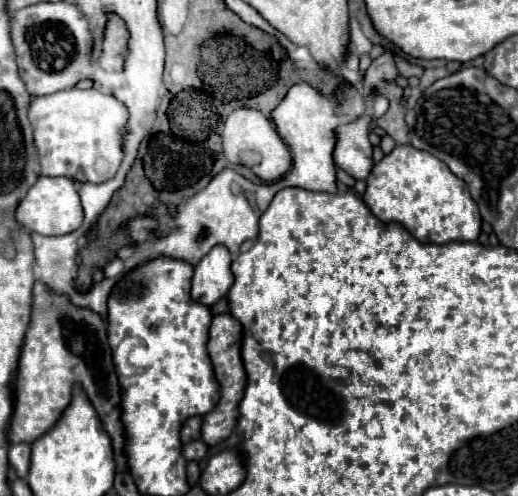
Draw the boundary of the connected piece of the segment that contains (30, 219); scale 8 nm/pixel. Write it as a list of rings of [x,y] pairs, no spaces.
[[[40,176],[36,184],[28,190],[26,198],[16,208],[16,220],[30,232],[38,232],[44,236],[58,236],[58,234],[74,232],[80,226],[82,218],[84,214],[80,208],[80,198],[70,178]]]

